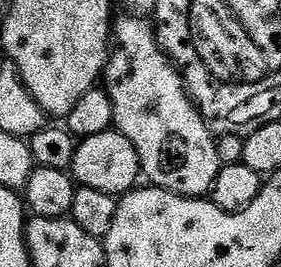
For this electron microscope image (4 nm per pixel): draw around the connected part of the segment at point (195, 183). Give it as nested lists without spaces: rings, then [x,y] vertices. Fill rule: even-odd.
[[[119,17],[113,27],[110,59],[104,71],[104,88],[114,109],[114,126],[132,140],[132,148],[136,148],[140,156],[142,174],[147,183],[185,198],[206,198],[223,168],[215,135],[190,97],[178,67],[159,46],[155,27],[151,23],[149,26],[145,17],[130,17],[134,18]]]

